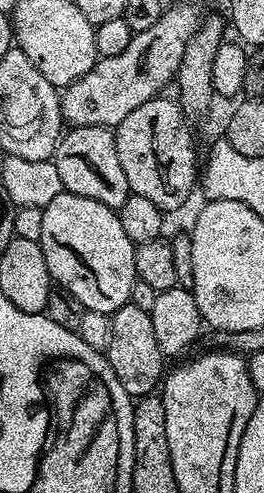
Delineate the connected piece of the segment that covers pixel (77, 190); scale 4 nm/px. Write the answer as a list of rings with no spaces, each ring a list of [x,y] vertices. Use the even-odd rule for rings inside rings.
[[[75,127],[66,130],[57,142],[57,154],[52,162],[58,167],[64,190],[79,197],[91,197],[91,201],[119,209],[131,194],[123,165],[119,165],[116,134],[108,127]]]

